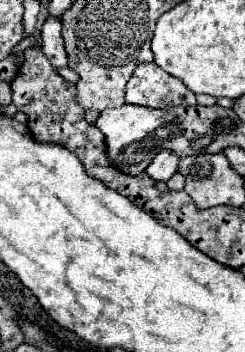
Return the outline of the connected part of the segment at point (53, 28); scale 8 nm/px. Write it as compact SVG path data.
M49 16L45 20L45 24L39 32L39 46L55 68L67 66L67 52L65 52L63 38L61 38L61 22L57 18Z

